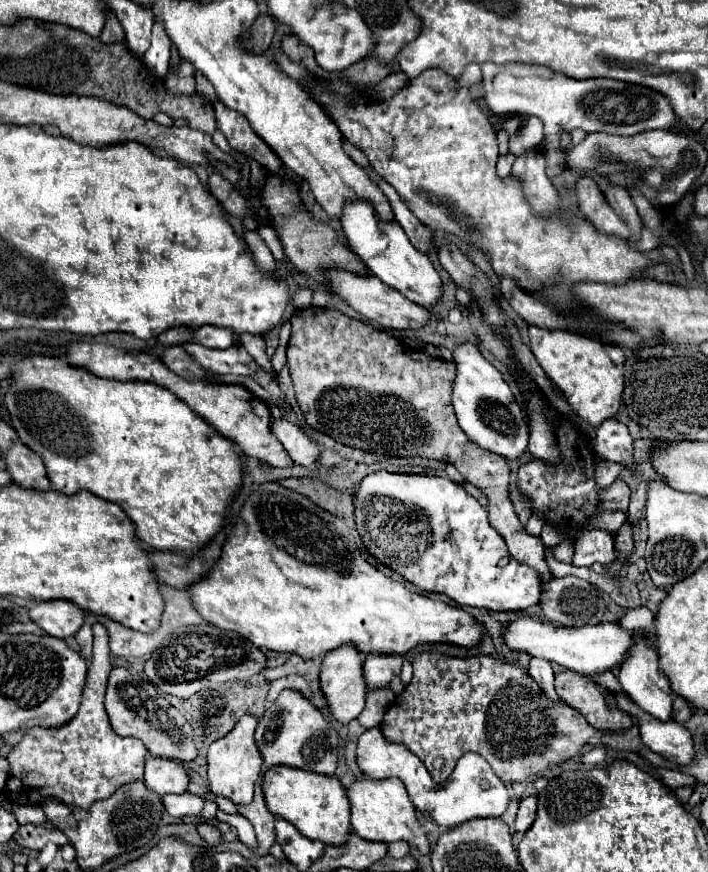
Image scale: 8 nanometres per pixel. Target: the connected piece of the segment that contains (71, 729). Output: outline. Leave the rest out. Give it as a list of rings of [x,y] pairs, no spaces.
[[[95,623],[93,635],[93,661],[75,717],[63,727],[31,727],[7,757],[11,765],[11,777],[7,779],[5,797],[11,803],[39,805],[45,797],[53,797],[67,805],[87,809],[93,801],[111,797],[117,787],[143,777],[143,763],[147,753],[145,745],[135,737],[117,735],[103,707],[107,675],[111,671],[107,627]]]

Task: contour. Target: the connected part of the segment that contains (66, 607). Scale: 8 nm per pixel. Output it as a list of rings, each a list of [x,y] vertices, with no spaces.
[[[55,599],[43,601],[29,609],[29,617],[51,637],[65,639],[75,635],[85,623],[85,611],[75,607],[71,601]]]

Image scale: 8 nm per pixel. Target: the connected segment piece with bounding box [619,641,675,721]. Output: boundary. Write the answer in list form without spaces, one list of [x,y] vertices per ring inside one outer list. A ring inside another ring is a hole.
[[[641,641],[631,649],[627,663],[623,663],[619,683],[631,695],[631,699],[651,717],[659,721],[675,721],[671,719],[671,685],[659,671],[657,653],[645,647]]]

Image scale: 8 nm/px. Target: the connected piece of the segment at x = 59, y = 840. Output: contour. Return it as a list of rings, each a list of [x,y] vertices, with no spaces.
[[[51,821],[43,823],[43,825],[21,825],[17,829],[17,833],[13,835],[13,839],[21,845],[21,847],[27,847],[27,849],[43,849],[45,843],[53,841],[55,845],[63,847],[69,843],[67,835],[63,831],[59,831]]]

